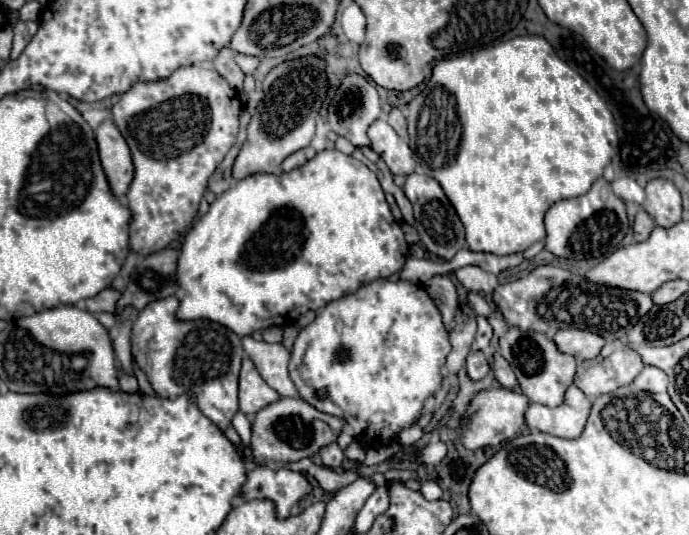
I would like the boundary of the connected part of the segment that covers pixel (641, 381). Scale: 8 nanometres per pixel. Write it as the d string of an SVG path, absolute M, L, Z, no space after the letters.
M645 366L641 370L641 374L635 378L633 382L635 388L649 392L649 394L657 394L657 392L665 392L667 390L667 376L665 372L661 372L659 368L653 366Z

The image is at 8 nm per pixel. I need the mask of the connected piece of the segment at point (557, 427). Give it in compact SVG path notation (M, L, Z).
M571 386L565 394L565 404L549 408L543 404L531 404L525 420L531 430L541 430L559 438L579 438L591 410L591 400L577 388Z

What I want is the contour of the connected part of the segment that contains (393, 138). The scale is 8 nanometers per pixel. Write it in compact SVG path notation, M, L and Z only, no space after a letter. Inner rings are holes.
M375 120L369 126L371 148L385 160L391 174L411 174L415 172L415 160L409 144L397 136L397 132L383 120Z

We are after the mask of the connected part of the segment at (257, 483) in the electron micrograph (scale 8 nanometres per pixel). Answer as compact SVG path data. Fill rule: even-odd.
M257 466L247 474L247 482L243 486L243 496L247 500L273 500L279 518L291 516L293 508L297 508L301 500L309 498L311 492L313 484L301 472L273 466Z

